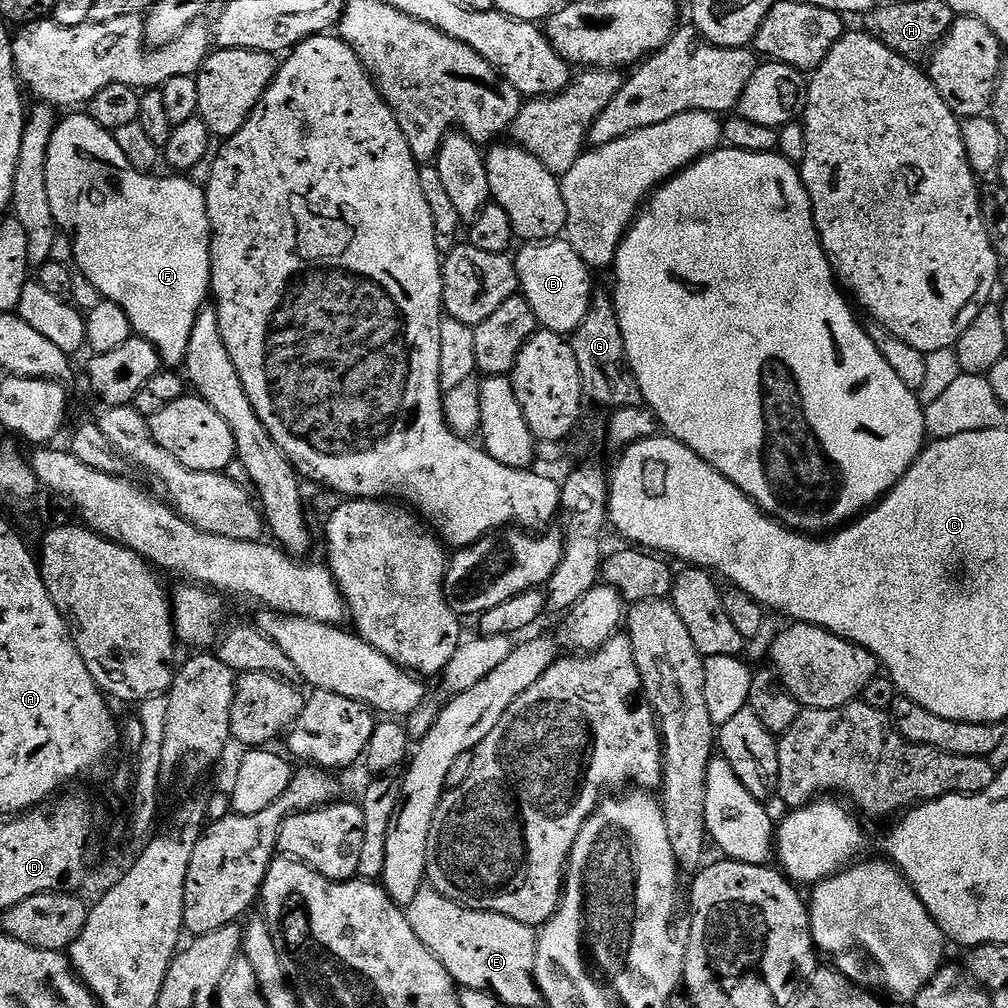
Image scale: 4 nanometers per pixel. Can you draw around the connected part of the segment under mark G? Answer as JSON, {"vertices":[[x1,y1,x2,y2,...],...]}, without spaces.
{"vertices":[[600,288,593,291,591,311,578,330,571,335,570,343,577,359,583,392,589,403,594,402,598,406,608,408,607,410,644,404,641,386,629,366,615,301,609,291,607,293]]}

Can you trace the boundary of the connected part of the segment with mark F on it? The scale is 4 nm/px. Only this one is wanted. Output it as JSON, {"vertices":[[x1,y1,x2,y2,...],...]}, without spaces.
{"vertices":[[68,114,65,116,68,117,65,120,63,117,57,123,54,134,50,138,48,157,44,167,46,170,46,194,50,194,50,210,54,210,57,229,61,233,67,234,71,239,72,255,79,275,85,276,90,282,94,282,94,286,103,299,122,306,122,310,126,310,126,318,130,318,133,333,143,340,149,340,158,350,161,361,169,369,179,369,186,358,186,346,190,346,190,330,194,330,194,322,200,311,209,303,212,291,212,220,208,216,208,197,205,189,184,174,143,176,132,165,131,158,124,153,123,146,116,141,117,137,107,128,98,126,98,122,94,122,86,114]]}

